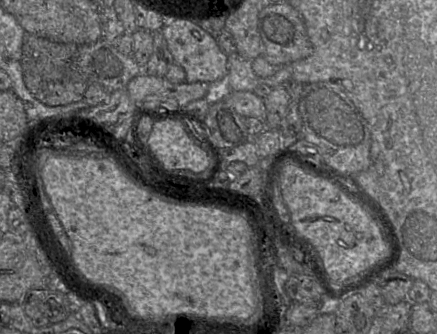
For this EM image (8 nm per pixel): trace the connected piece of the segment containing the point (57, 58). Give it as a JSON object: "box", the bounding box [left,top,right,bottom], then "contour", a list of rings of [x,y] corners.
{"box":[21,33,89,106],"contour":[[[25,33],[21,66],[24,83],[30,93],[46,106],[68,105],[83,100],[89,80],[78,66],[78,45],[54,42]]]}

